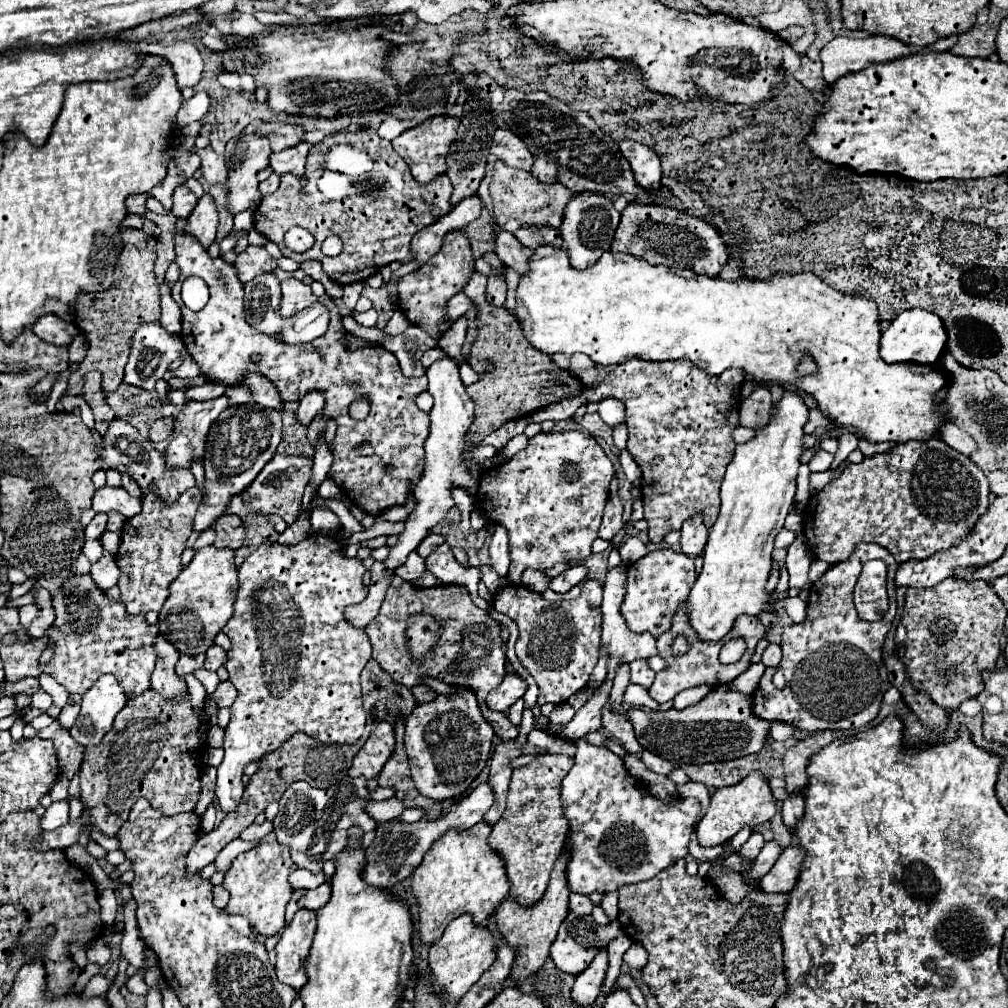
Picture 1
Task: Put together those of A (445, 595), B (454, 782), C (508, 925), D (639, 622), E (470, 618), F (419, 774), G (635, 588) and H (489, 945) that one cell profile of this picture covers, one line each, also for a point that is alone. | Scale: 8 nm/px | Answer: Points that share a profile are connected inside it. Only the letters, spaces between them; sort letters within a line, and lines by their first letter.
A E
B F
C
D G
H

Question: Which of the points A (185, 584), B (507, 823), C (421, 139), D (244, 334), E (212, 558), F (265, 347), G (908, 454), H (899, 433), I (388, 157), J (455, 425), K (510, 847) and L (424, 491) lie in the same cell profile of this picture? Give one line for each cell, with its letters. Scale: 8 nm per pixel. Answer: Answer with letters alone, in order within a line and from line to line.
A E
B K
C
D F
G
H
I
J L

